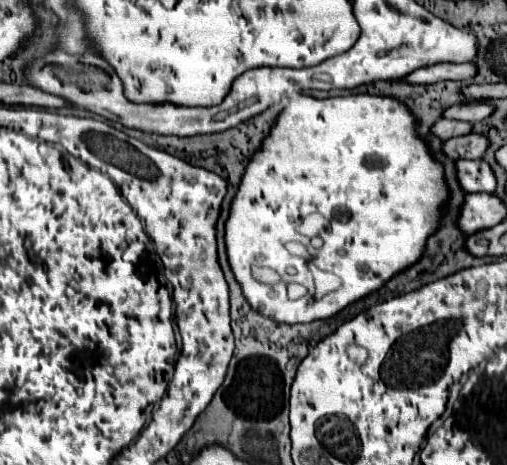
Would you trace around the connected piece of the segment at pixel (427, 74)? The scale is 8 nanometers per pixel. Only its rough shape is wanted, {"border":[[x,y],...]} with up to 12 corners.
{"border":[[433,64],[405,76],[407,84],[473,78],[477,68],[465,64]]}

